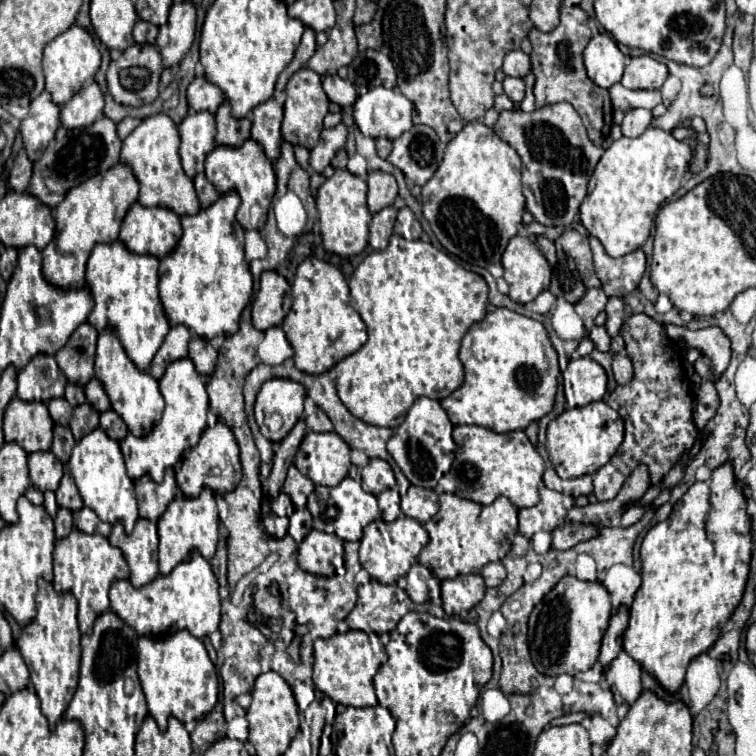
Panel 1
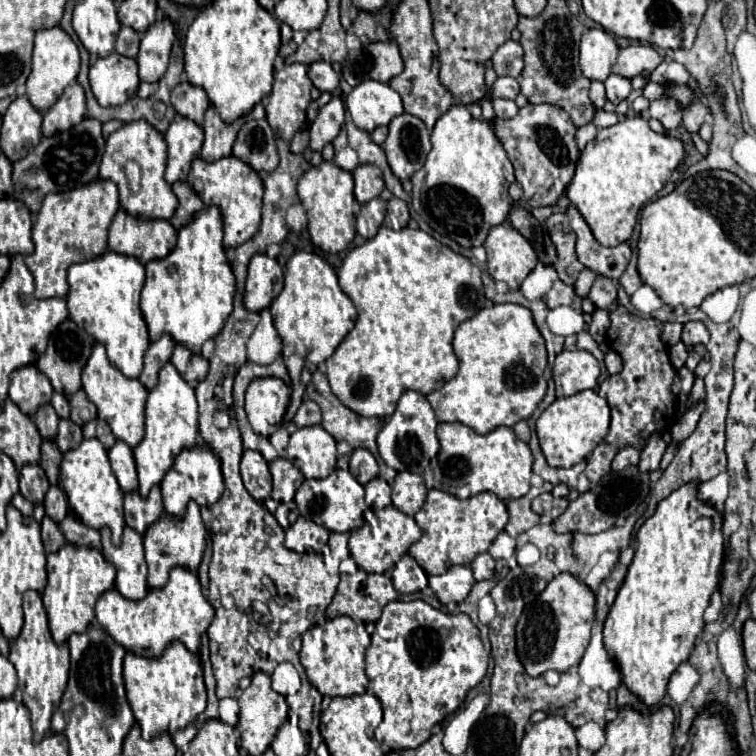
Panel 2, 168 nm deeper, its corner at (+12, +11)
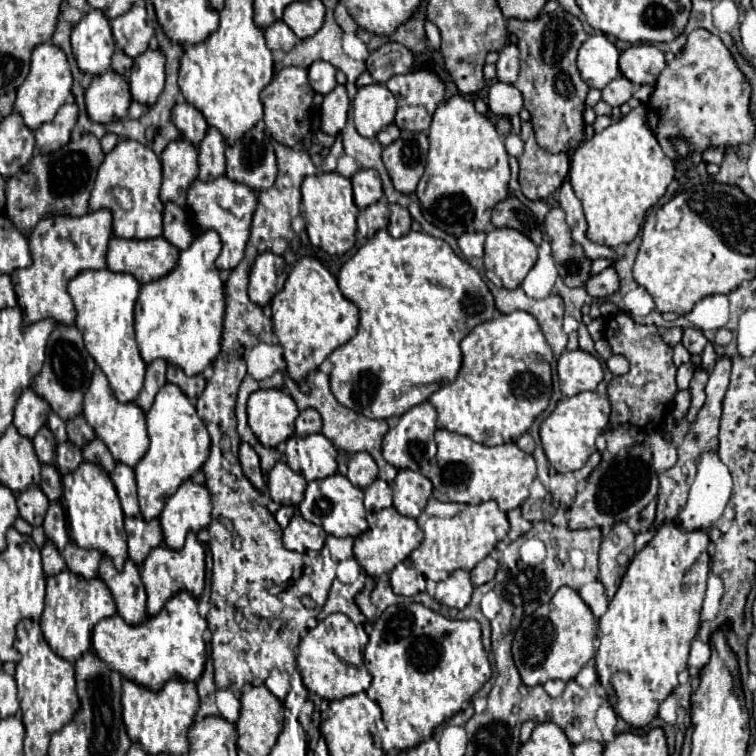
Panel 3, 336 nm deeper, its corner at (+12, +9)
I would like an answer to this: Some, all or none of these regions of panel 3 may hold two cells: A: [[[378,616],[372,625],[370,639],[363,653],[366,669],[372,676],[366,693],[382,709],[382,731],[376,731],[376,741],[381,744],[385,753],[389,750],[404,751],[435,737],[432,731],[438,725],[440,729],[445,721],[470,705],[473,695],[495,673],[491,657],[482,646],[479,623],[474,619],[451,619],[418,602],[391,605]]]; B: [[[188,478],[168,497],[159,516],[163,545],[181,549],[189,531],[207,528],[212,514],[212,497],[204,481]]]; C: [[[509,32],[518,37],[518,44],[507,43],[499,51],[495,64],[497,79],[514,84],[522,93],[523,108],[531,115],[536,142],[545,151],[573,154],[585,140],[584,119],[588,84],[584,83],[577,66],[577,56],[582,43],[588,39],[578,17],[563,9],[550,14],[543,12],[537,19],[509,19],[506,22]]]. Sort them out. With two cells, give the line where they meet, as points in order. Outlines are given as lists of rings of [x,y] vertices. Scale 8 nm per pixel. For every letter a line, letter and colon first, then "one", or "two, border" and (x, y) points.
A: one
B: one
C: two, border (517, 45), (519, 51), (519, 70), (517, 79), (512, 83)

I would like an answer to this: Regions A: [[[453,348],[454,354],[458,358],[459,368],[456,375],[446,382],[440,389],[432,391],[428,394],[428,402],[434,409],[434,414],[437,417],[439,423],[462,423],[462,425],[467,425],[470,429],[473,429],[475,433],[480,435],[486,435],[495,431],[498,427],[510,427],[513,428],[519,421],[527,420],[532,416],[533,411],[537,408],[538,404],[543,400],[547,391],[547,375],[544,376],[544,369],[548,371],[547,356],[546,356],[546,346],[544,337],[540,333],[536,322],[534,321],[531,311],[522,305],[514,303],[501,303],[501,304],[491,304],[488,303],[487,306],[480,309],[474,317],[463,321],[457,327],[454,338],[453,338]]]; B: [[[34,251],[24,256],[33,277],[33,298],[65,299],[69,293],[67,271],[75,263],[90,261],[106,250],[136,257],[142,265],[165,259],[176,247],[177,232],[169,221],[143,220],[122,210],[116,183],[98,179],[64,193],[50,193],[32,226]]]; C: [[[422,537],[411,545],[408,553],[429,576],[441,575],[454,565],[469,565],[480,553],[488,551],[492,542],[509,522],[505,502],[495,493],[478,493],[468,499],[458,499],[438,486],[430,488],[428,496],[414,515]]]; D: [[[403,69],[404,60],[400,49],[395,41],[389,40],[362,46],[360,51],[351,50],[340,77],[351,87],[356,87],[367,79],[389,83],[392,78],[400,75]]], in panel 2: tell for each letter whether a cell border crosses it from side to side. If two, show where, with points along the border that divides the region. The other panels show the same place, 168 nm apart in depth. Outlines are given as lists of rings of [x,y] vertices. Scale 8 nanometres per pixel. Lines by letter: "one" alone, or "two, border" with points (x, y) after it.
A: one
B: two, border (120, 207), (108, 227), (108, 249)
C: one
D: one

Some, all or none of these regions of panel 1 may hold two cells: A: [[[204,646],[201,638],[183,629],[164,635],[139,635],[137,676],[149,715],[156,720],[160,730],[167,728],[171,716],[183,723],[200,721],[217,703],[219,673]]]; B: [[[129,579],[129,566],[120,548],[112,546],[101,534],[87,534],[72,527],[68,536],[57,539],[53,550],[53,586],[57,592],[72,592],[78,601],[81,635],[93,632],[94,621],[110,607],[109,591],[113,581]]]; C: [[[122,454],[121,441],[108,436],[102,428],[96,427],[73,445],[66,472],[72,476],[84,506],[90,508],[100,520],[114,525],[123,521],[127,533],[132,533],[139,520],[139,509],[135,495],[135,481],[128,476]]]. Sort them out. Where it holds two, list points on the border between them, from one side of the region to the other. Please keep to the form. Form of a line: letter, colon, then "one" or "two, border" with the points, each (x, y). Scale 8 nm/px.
A: one
B: one
C: one

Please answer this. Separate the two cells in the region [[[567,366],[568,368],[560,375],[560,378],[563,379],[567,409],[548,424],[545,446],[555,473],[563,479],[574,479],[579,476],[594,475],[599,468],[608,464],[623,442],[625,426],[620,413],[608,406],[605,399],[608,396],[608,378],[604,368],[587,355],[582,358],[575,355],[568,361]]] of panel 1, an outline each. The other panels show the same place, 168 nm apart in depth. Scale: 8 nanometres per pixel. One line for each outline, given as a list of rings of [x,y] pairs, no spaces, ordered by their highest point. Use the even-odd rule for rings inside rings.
[[[574,356],[568,361],[568,368],[562,372],[563,389],[567,408],[587,406],[592,402],[605,400],[607,393],[607,374],[589,356]]]
[[[606,399],[577,408],[567,408],[547,426],[546,450],[555,473],[563,479],[594,475],[614,456],[625,433],[624,422],[616,409],[608,406]]]

